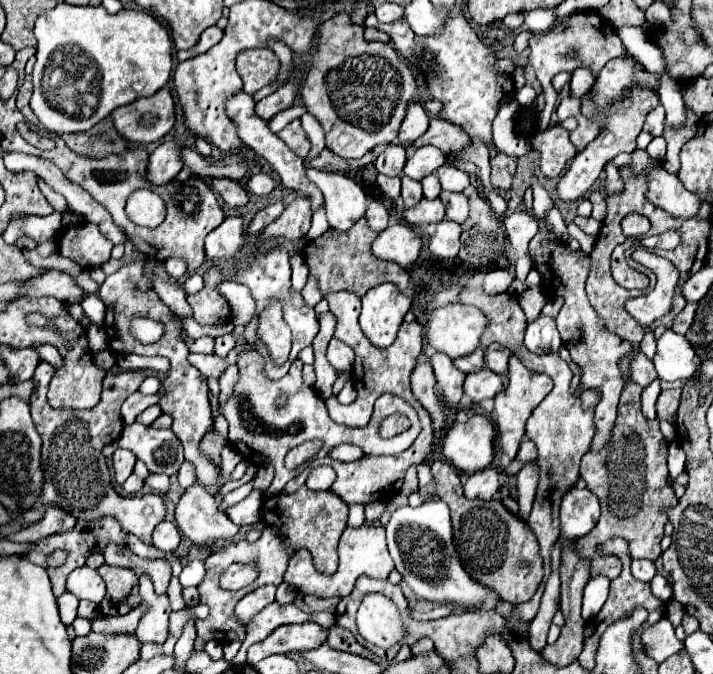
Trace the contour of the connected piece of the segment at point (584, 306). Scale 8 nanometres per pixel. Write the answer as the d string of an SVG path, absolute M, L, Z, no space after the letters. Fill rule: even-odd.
M541 227L539 233L529 241L529 257L531 261L535 261L535 267L539 271L547 271L551 269L555 279L559 281L557 289L547 287L545 283L545 291L549 293L549 297L563 297L565 303L557 315L557 329L561 333L561 339L571 355L571 359L583 369L581 375L581 385L583 387L601 387L601 401L595 407L595 417L593 417L593 425L595 425L595 437L591 439L589 451L601 451L609 439L611 439L611 429L615 425L617 419L617 403L619 403L619 395L623 389L623 379L621 373L617 369L617 361L631 351L631 343L629 341L621 341L617 335L607 335L607 331L599 329L599 321L595 311L589 305L587 293L585 293L585 281L591 273L591 255L577 255L577 253L567 253L565 251L565 243L557 241L555 233L549 227ZM547 241L547 243L543 243ZM537 255L547 255L549 259L545 263L537 265Z

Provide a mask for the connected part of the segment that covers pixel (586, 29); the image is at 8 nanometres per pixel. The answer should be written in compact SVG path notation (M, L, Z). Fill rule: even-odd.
M583 11L583 13L575 13L571 17L565 17L561 21L555 23L555 27L549 31L549 33L543 33L543 35L533 35L531 41L529 41L529 59L527 59L527 65L533 67L537 79L541 81L543 93L545 95L545 107L541 113L538 114L537 128L540 131L544 131L550 125L550 119L555 106L552 106L552 98L547 98L547 87L552 87L551 79L561 73L561 71L567 71L567 73L573 73L575 69L579 67L587 67L593 71L593 75L597 77L599 71L603 69L603 61L609 61L609 59L615 59L615 57L625 57L629 59L627 55L627 49L623 47L619 35L615 33L615 29L597 13L597 11ZM569 49L577 49L579 55L577 59L565 59L565 53Z

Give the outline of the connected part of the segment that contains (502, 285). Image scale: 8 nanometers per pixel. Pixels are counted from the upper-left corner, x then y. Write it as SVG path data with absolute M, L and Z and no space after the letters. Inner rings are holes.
M494 268L487 272L483 281L483 291L487 295L499 295L505 293L507 287L511 285L513 277L507 269Z

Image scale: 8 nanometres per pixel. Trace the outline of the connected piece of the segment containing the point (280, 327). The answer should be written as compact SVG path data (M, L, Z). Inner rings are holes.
M271 305L258 314L257 335L269 347L269 353L277 365L285 363L291 351L291 331L287 323L283 323L281 307Z

